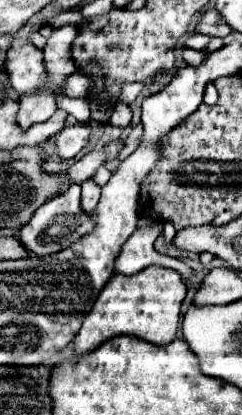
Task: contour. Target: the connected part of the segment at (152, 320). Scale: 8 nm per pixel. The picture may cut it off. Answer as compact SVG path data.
M146 266L132 276L114 274L112 280L102 288L90 314L86 316L78 336L72 342L72 352L84 356L96 350L112 336L128 334L144 342L164 346L174 340L180 326L180 306L186 298L186 284L182 276L172 268Z

